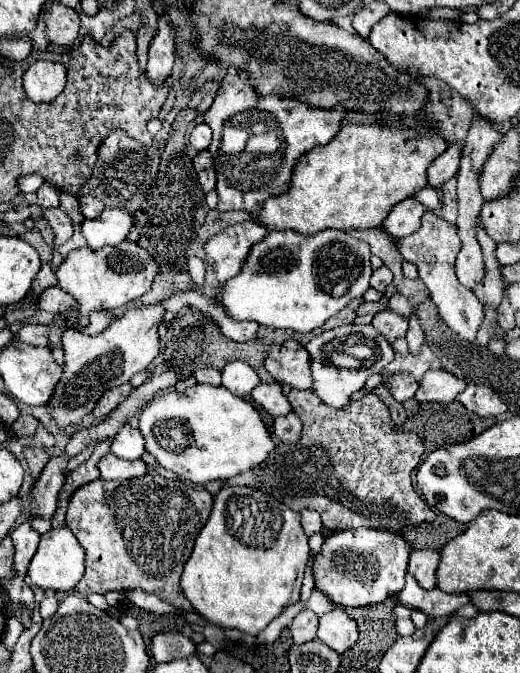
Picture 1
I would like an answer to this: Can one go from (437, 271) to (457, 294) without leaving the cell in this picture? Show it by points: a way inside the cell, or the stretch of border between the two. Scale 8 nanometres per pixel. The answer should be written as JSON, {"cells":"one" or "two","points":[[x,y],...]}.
{"cells":"one","points":[[447,283]]}

